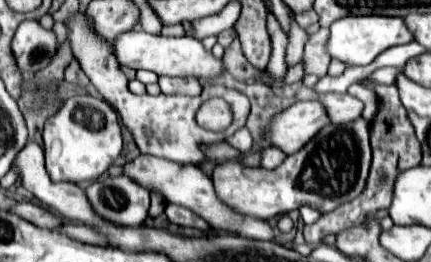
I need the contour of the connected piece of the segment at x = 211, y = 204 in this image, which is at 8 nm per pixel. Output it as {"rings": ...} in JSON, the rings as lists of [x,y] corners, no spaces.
{"rings":[[[138,155],[132,163],[124,165],[124,175],[128,175],[134,181],[142,183],[146,189],[156,189],[158,193],[162,193],[162,197],[168,203],[176,203],[176,205],[188,207],[190,211],[194,211],[196,215],[200,215],[212,229],[230,231],[230,233],[236,233],[236,235],[242,235],[242,237],[250,237],[250,239],[276,241],[276,229],[268,221],[240,215],[234,209],[230,209],[226,203],[222,203],[220,197],[214,191],[212,179],[200,167],[196,167],[196,165],[180,165],[180,163],[168,161],[164,157]]]}

